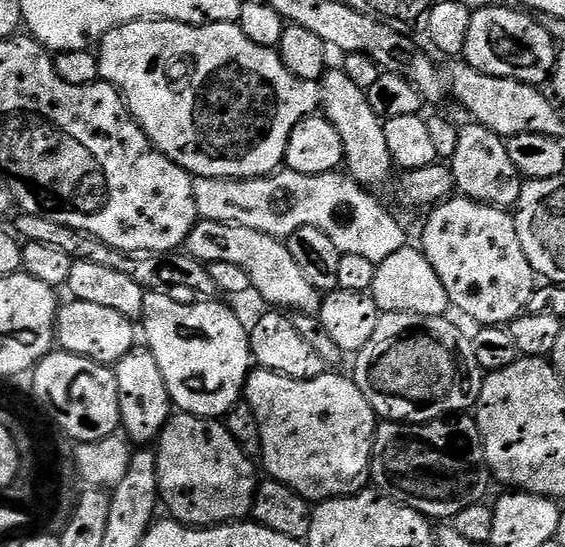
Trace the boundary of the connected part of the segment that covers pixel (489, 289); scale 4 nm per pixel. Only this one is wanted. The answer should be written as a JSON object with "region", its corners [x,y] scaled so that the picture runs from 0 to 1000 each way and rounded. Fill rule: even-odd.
{"region":[[[800,362],[770,375],[754,395],[745,459],[773,494],[804,569],[821,570],[848,596],[897,596],[938,565],[950,501],[922,457],[912,399],[899,382]]]}

